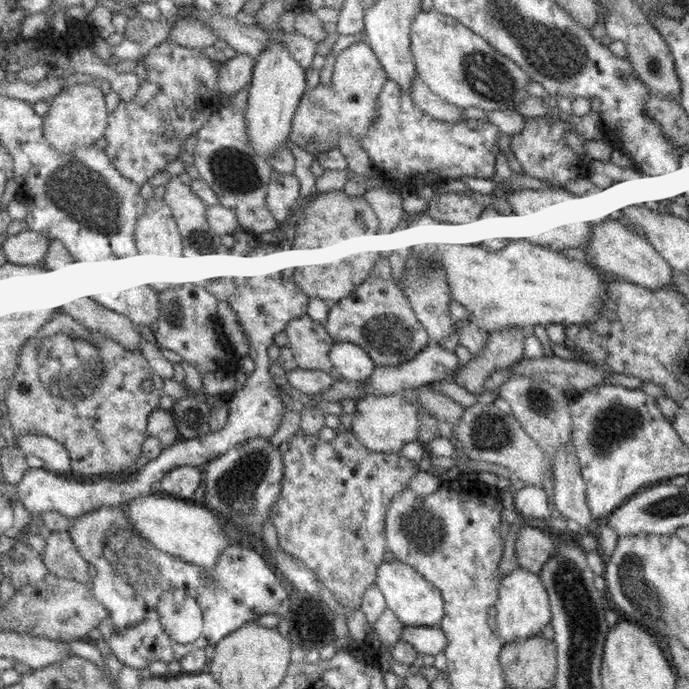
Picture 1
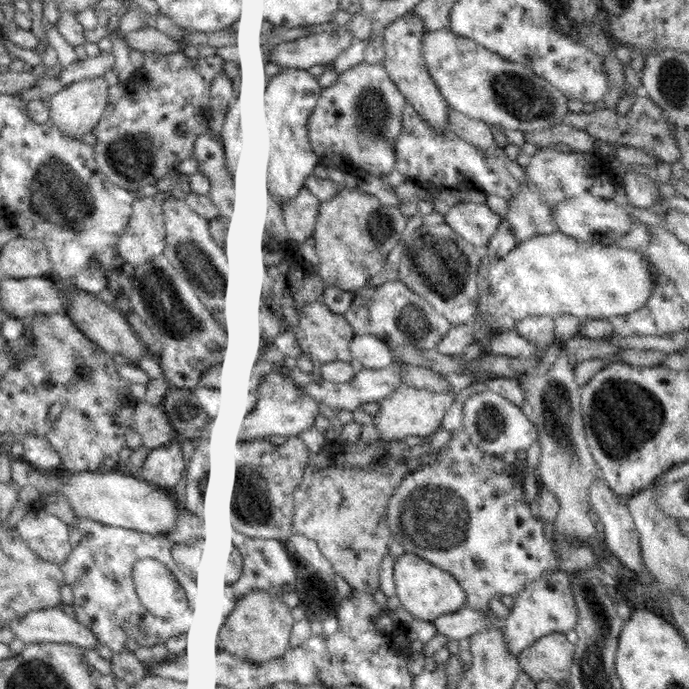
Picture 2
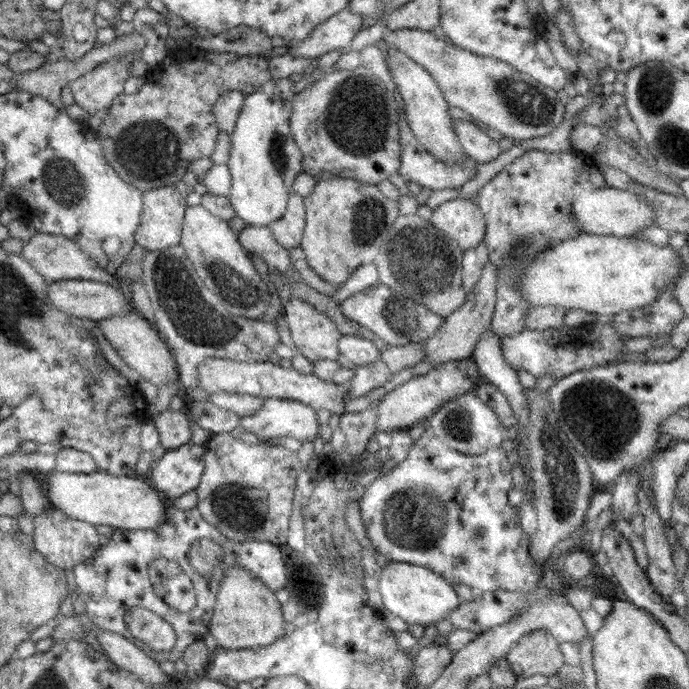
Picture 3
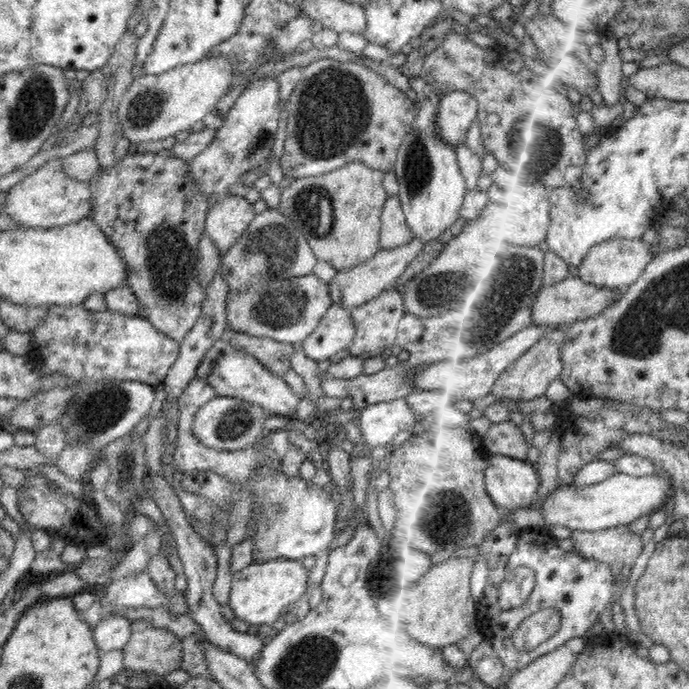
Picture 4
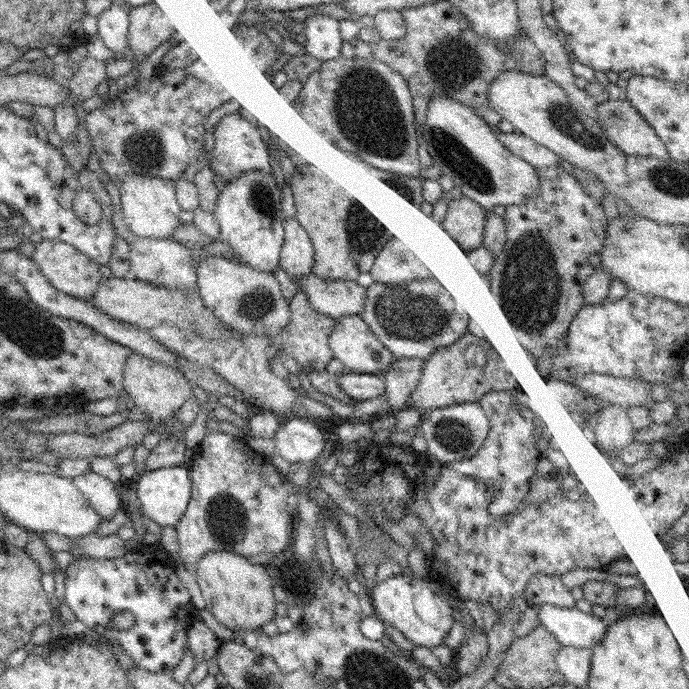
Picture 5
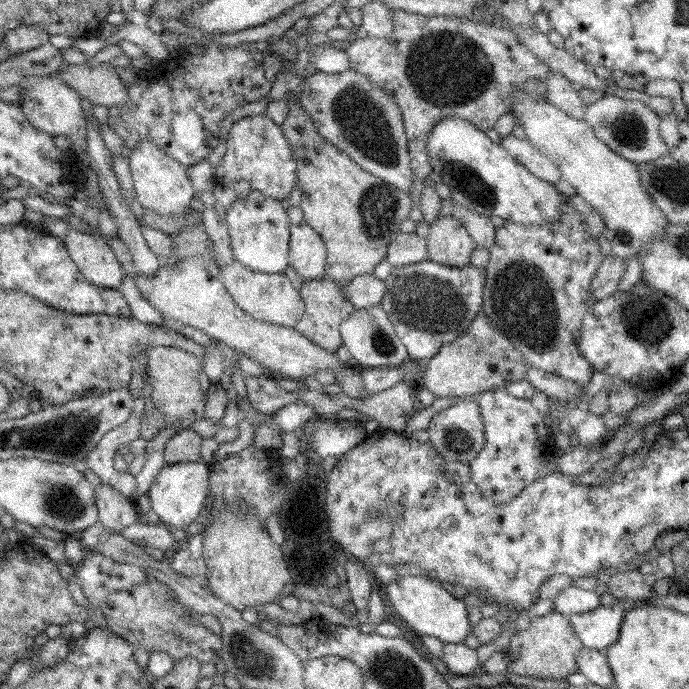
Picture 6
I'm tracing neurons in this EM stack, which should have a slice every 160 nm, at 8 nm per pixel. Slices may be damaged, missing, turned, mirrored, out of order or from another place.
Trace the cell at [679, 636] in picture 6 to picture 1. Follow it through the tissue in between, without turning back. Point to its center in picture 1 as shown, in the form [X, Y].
[639, 683]

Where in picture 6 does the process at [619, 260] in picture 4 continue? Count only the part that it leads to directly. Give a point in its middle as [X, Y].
[97, 264]

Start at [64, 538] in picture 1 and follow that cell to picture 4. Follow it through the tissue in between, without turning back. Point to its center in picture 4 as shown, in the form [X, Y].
[610, 546]

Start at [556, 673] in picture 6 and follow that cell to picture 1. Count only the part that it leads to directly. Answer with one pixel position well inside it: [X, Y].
[530, 664]

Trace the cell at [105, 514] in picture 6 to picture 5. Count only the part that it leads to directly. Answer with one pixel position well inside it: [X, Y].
[103, 496]

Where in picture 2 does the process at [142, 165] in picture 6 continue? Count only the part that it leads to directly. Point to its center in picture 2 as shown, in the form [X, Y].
[143, 238]

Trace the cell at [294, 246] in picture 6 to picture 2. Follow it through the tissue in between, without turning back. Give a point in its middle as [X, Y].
[299, 213]

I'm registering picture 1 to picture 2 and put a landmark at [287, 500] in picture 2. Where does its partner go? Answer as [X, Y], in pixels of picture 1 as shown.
[279, 514]

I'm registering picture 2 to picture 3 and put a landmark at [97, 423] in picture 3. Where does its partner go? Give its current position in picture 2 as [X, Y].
[77, 422]

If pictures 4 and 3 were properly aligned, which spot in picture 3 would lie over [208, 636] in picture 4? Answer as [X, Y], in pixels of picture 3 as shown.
[481, 641]

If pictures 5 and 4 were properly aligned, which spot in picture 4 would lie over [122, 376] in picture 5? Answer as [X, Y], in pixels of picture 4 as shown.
[551, 370]

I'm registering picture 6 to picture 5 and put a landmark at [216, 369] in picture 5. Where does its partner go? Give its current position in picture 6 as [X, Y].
[231, 357]

